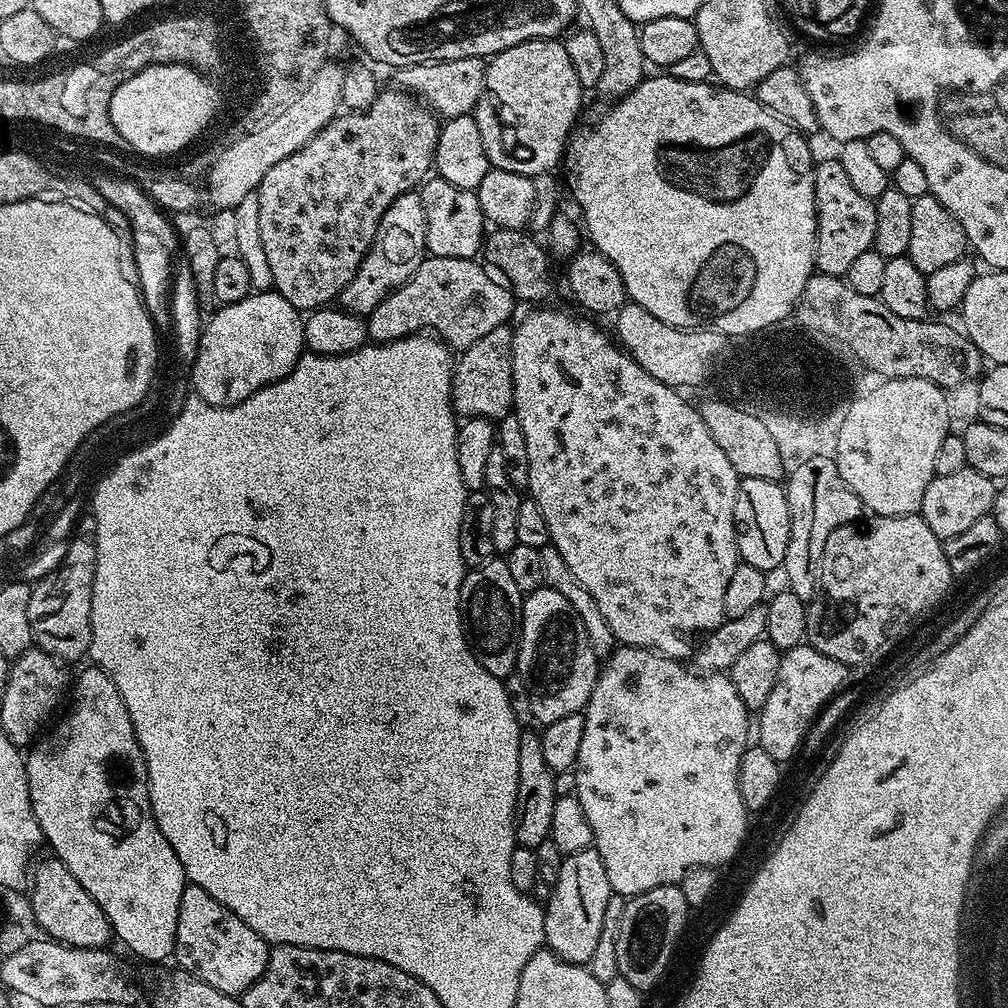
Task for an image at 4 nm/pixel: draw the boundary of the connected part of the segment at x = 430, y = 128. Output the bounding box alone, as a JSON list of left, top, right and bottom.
[258,91,441,310]

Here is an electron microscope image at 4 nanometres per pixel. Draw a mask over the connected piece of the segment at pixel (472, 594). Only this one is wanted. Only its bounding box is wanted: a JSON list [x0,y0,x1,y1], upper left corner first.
[460,559,524,678]

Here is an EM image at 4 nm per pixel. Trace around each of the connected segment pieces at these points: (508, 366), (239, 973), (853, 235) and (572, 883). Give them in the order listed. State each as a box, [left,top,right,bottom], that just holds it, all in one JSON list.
[[452,324,513,422],[175,884,270,997],[815,159,876,277],[544,847,613,965]]

